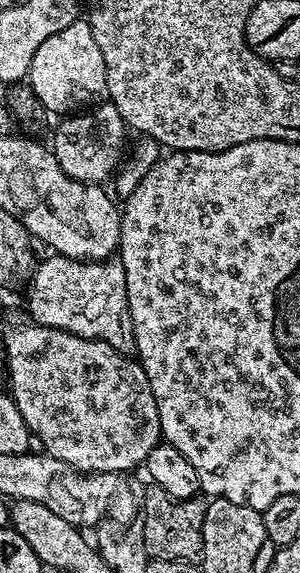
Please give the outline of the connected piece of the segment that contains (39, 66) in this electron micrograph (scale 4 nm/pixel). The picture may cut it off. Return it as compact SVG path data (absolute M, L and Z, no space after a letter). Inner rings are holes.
M78 19L67 29L43 41L41 47L35 51L27 76L28 84L49 113L65 110L67 103L96 100L96 95L104 92L105 79L102 52L95 43L89 23L83 19Z

